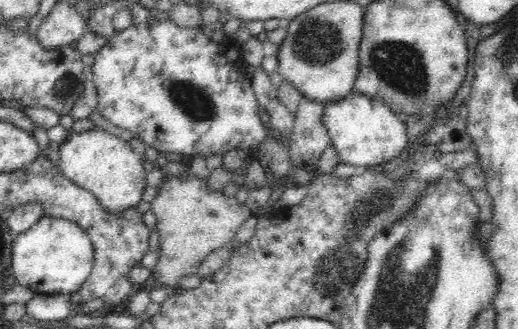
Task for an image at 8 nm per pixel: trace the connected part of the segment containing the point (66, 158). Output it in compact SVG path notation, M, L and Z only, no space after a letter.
M100 128L68 133L58 147L57 165L66 178L90 190L96 199L111 212L135 208L146 186L144 159L132 149L131 143Z

